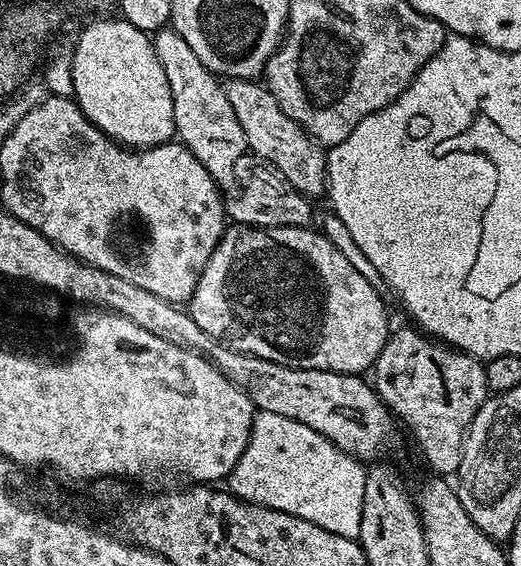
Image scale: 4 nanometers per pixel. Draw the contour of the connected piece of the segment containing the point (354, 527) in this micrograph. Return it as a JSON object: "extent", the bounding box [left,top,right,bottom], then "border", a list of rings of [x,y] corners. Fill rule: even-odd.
{"extent":[226,412,366,539],"border":[[[260,412],[252,419],[252,433],[242,452],[238,464],[226,479],[226,486],[242,502],[251,502],[254,506],[265,506],[302,520],[326,528],[338,536],[359,539],[362,528],[362,500],[366,492],[366,466],[359,458],[354,458],[340,450],[326,436],[290,420],[286,416],[274,416],[274,412]]]}

